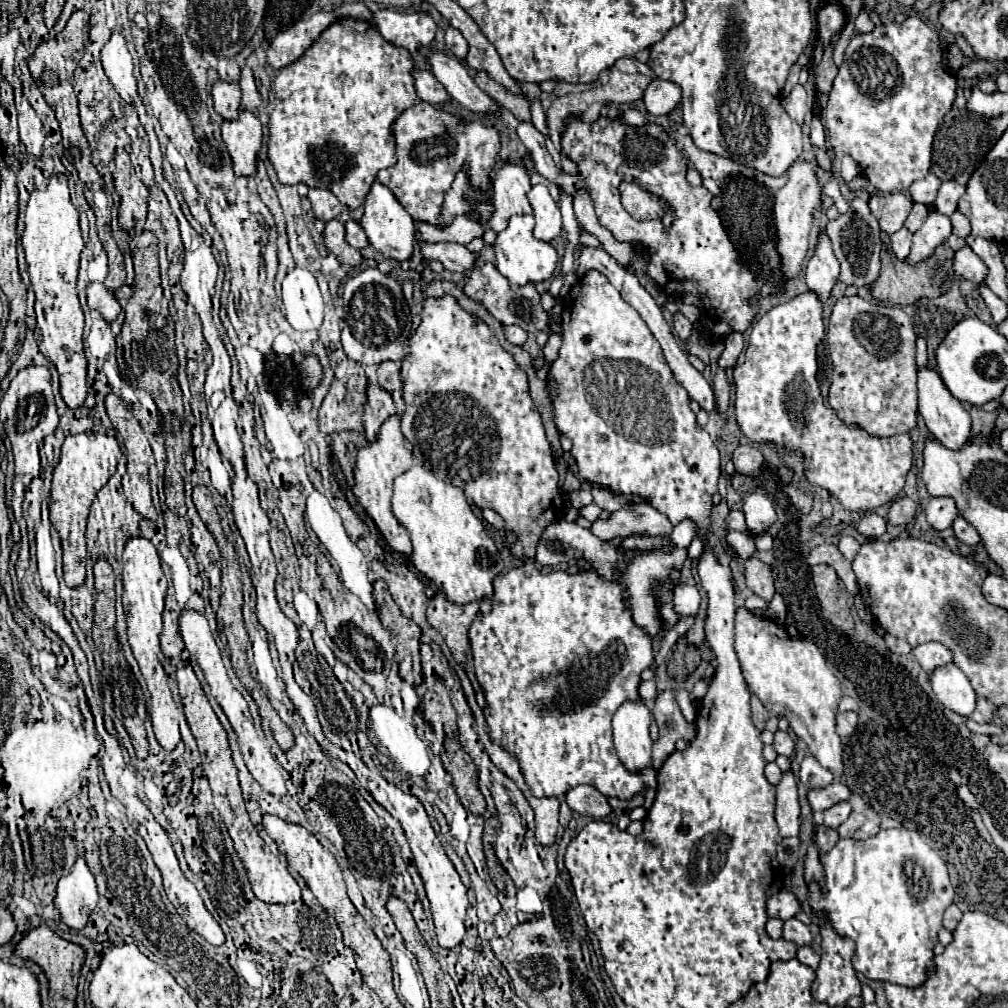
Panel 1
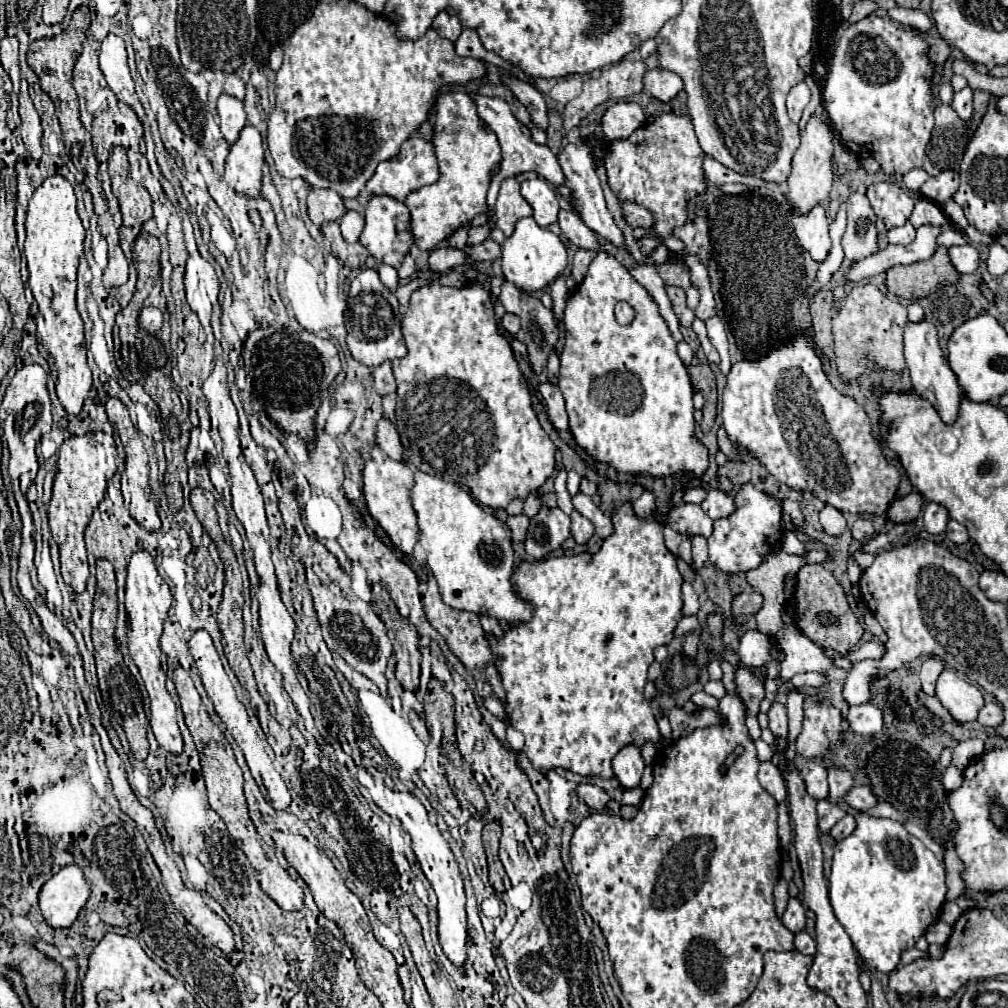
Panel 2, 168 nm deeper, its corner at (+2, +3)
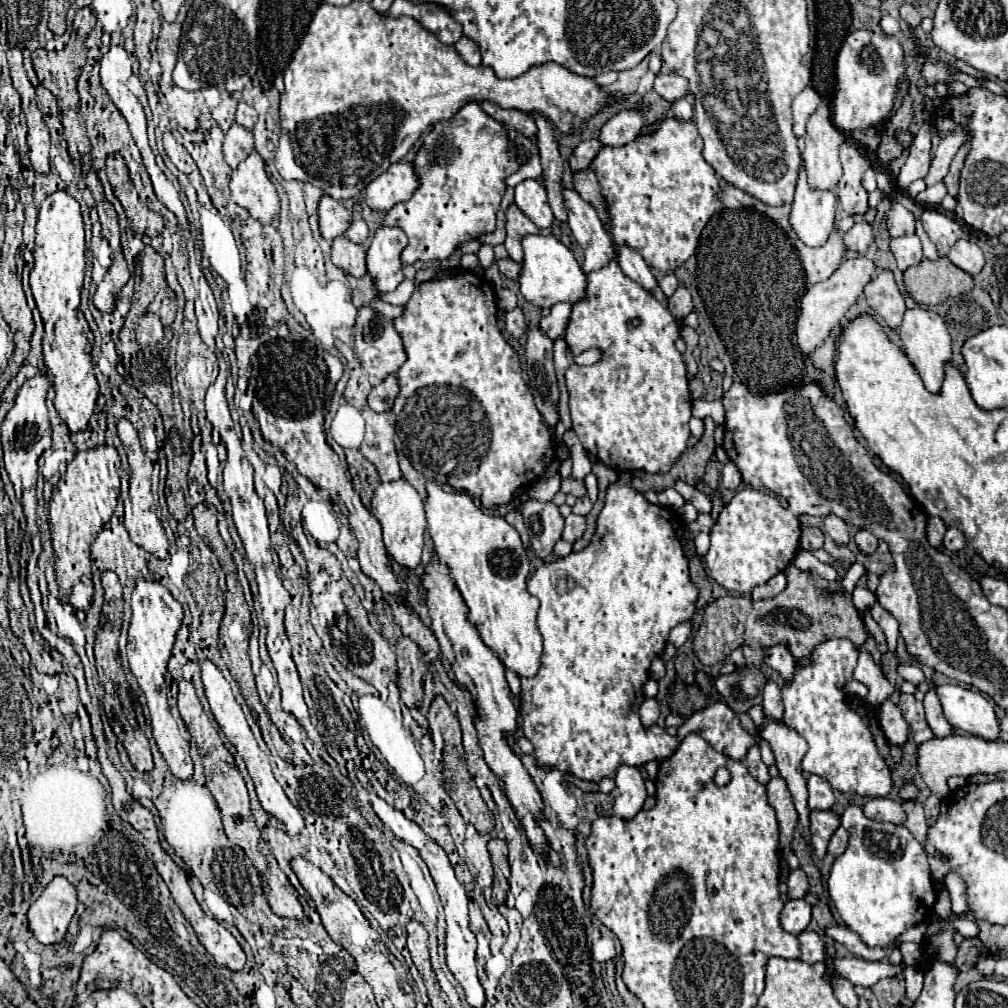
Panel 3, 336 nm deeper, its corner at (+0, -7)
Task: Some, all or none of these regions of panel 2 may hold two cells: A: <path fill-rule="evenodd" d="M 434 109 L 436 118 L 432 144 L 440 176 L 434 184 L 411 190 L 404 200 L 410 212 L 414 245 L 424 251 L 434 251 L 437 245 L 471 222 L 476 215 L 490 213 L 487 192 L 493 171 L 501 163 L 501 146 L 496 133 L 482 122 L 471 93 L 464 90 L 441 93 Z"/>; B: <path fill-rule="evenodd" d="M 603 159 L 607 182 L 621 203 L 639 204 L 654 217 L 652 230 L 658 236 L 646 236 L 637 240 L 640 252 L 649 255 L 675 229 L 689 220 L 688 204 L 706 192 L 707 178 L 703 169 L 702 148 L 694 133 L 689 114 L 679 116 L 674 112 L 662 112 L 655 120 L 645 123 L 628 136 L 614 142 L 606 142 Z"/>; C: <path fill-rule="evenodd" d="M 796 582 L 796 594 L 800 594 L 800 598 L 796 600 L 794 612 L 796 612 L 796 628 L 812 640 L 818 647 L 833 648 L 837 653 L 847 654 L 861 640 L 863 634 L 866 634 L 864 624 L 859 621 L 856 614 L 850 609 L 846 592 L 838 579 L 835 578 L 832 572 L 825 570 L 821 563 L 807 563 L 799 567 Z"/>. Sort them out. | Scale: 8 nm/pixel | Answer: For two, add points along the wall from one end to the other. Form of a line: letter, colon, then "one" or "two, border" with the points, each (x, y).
A: one
B: one
C: one

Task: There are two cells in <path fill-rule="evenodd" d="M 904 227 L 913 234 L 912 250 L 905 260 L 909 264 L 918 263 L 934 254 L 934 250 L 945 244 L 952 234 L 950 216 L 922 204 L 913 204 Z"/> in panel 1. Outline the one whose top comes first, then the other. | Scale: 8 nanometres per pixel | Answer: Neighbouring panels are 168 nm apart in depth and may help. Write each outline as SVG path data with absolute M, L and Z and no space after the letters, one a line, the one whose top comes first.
M913 204L910 214L904 221L904 227L912 234L918 231L928 217L930 207L922 204Z
M930 207L928 217L922 227L913 234L912 250L905 262L915 264L934 254L934 250L945 244L952 234L950 216Z

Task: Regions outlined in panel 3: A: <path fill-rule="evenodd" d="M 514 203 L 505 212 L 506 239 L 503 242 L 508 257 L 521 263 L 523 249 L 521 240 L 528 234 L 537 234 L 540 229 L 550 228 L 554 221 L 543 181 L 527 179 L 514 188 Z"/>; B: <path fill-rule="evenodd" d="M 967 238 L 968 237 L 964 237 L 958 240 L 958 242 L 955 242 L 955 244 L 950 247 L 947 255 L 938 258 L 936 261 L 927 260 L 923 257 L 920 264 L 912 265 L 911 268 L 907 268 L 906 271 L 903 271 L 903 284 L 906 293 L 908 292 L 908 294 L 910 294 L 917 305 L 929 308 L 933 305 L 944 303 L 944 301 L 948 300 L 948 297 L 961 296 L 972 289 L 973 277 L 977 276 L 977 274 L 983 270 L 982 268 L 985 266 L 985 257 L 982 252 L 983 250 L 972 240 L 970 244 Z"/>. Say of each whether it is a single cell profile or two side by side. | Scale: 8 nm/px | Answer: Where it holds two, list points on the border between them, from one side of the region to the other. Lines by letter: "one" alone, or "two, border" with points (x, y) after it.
A: two, border (514, 202), (526, 216), (539, 229)
B: two, border (947, 255), (956, 266), (973, 276)

